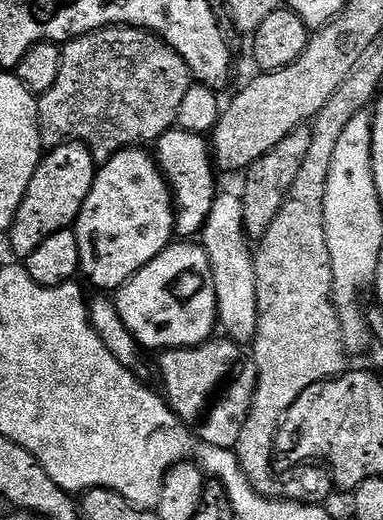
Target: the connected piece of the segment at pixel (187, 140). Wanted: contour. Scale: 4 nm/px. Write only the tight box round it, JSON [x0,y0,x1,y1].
[154,127,217,239]

